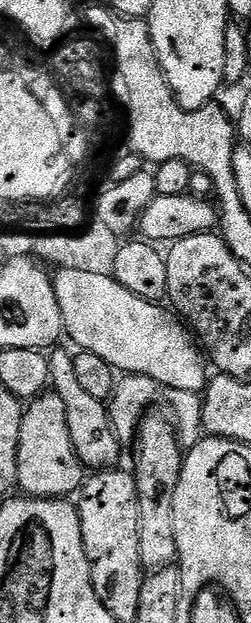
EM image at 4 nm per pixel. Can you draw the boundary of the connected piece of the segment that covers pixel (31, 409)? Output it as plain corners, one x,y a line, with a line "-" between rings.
55,390
45,391
24,408
22,434
18,434
16,482
19,491
41,498
68,498
79,493
85,479
84,463
78,458
70,438
66,405

